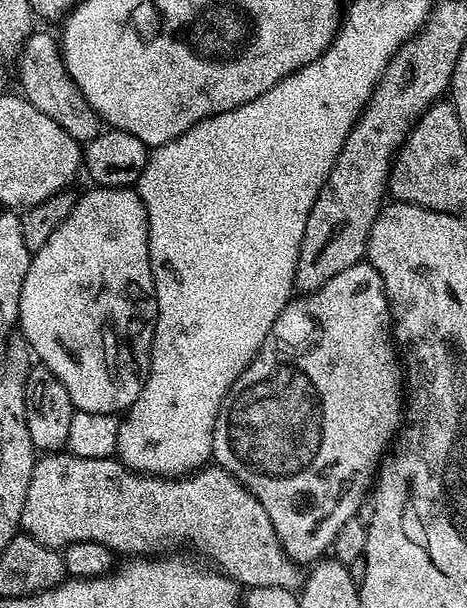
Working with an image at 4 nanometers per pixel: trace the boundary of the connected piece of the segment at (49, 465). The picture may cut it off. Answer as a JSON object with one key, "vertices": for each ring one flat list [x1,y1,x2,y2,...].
{"vertices":[[44,453,37,458,34,465,34,473,30,477,30,490,26,492,26,505,22,505,22,517,20,525,23,534,29,535,34,541,53,549,63,549,74,541,98,541,98,545,106,545,114,553,120,551,124,557,164,557,175,547,184,547,192,543,192,547,200,555,209,559,211,566,219,571,221,575,229,575,241,588,250,587,281,587,299,592,304,586,306,571,301,564,296,563,284,551,284,546,278,541,278,533,274,533,274,525,266,509,262,509,262,501,254,493,250,493,230,473,226,473,221,467,205,465,199,471,193,471,187,477,157,477,154,475,141,475,135,471,128,470,119,458,109,457,106,459,91,459,80,457,71,453]]}

